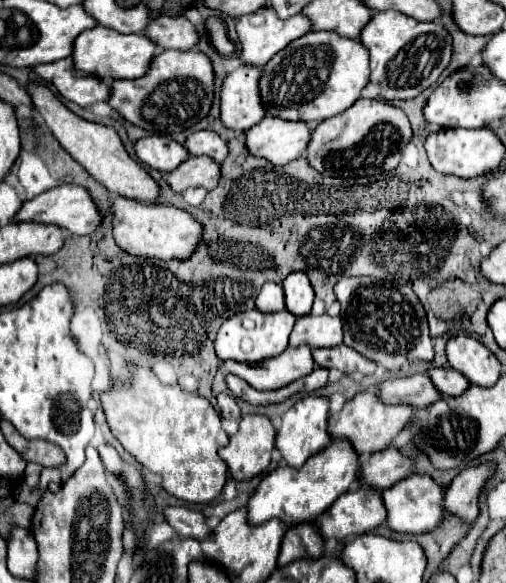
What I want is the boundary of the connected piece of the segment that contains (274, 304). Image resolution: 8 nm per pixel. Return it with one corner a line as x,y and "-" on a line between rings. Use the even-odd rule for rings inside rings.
277,282
263,284
261,292
257,294
255,306
261,312
279,312
279,310
285,310
285,294
283,294
281,284
277,284

